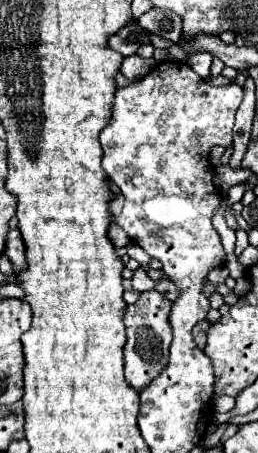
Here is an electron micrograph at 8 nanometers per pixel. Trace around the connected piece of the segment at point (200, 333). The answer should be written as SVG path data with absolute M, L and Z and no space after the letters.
M203 320L193 328L192 333L194 333L194 341L196 341L196 345L198 345L198 347L204 347L204 345L206 345L206 332L210 325L211 324L208 323L208 321Z

